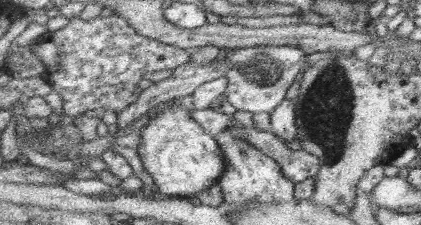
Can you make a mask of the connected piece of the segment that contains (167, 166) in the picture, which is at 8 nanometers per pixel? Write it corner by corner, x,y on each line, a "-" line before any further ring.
185,108
167,109
152,117
139,131
141,142
137,152
143,167
153,177
159,196
196,196
218,183
226,172
222,145
191,117
191,112

